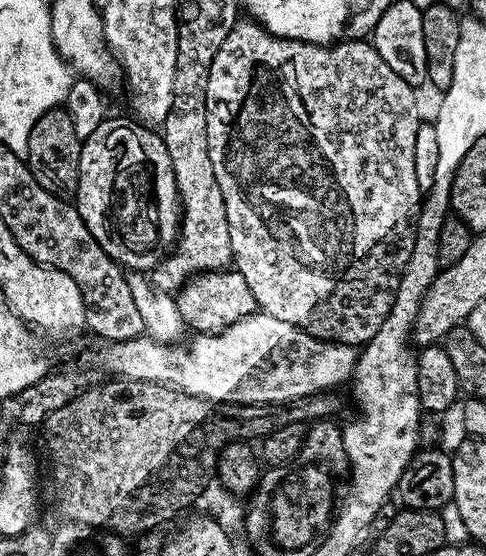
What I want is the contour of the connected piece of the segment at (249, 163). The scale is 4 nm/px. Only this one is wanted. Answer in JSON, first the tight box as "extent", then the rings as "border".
{"extent":[206,20,422,348],"border":[[[255,20],[237,21],[233,26],[230,36],[222,40],[222,48],[218,48],[218,56],[214,56],[214,64],[210,64],[210,80],[206,80],[206,136],[208,137],[208,155],[210,164],[214,164],[214,180],[218,180],[218,188],[222,188],[222,200],[226,200],[226,220],[230,224],[230,248],[232,249],[232,260],[234,268],[250,284],[250,292],[254,292],[254,300],[257,307],[263,313],[270,316],[278,316],[278,320],[286,320],[286,324],[294,324],[299,330],[304,330],[308,334],[313,334],[315,338],[322,338],[325,342],[342,342],[345,346],[360,348],[368,343],[386,320],[387,313],[390,312],[394,304],[395,292],[399,287],[400,274],[404,271],[404,266],[410,260],[411,250],[414,248],[417,218],[420,214],[422,203],[422,191],[418,188],[418,176],[414,176],[414,136],[418,136],[418,128],[422,121],[420,110],[416,107],[417,91],[378,52],[372,47],[368,40],[345,40],[330,46],[319,46],[313,42],[303,42],[302,40],[290,40],[289,38],[279,38],[270,31],[265,30],[259,22]]]}

